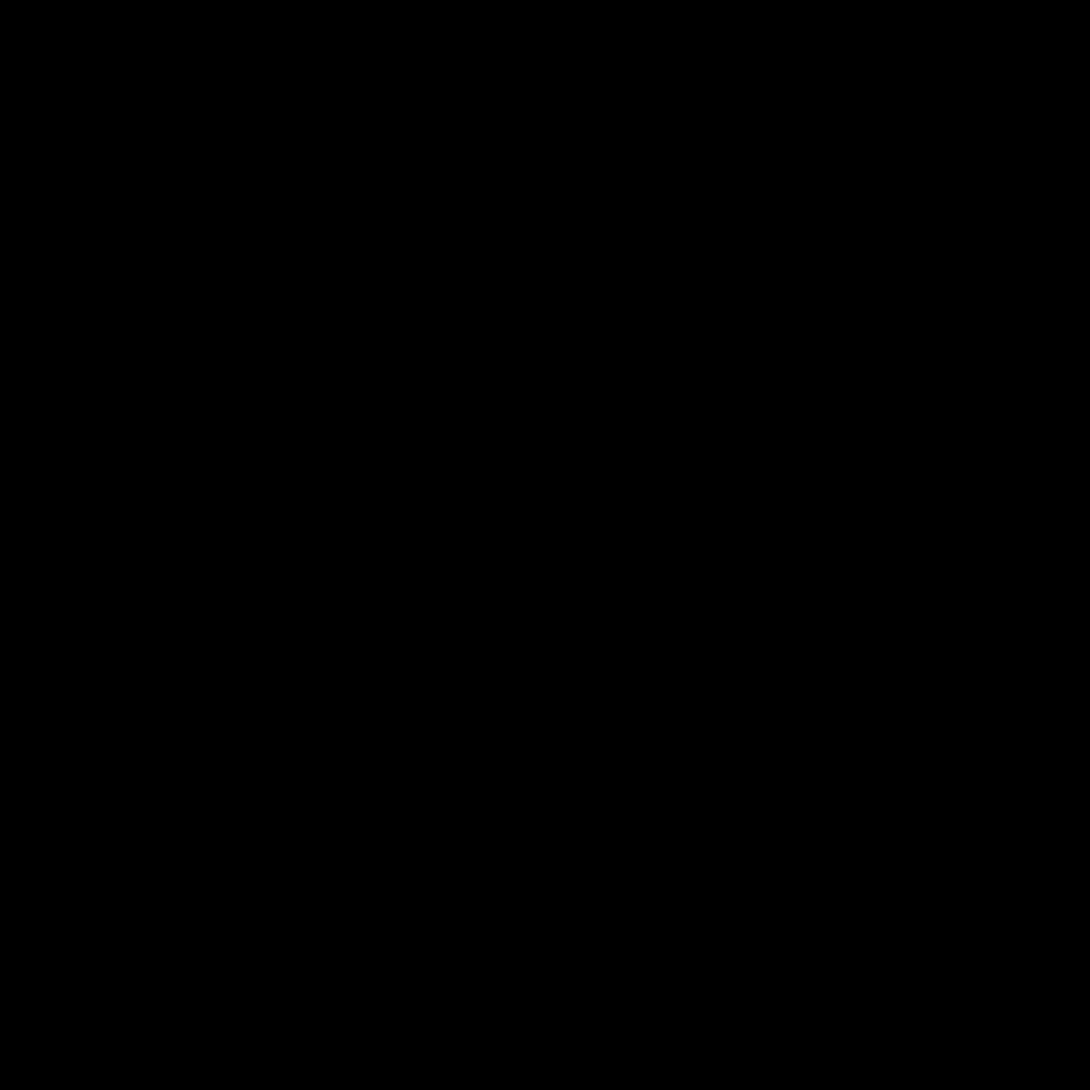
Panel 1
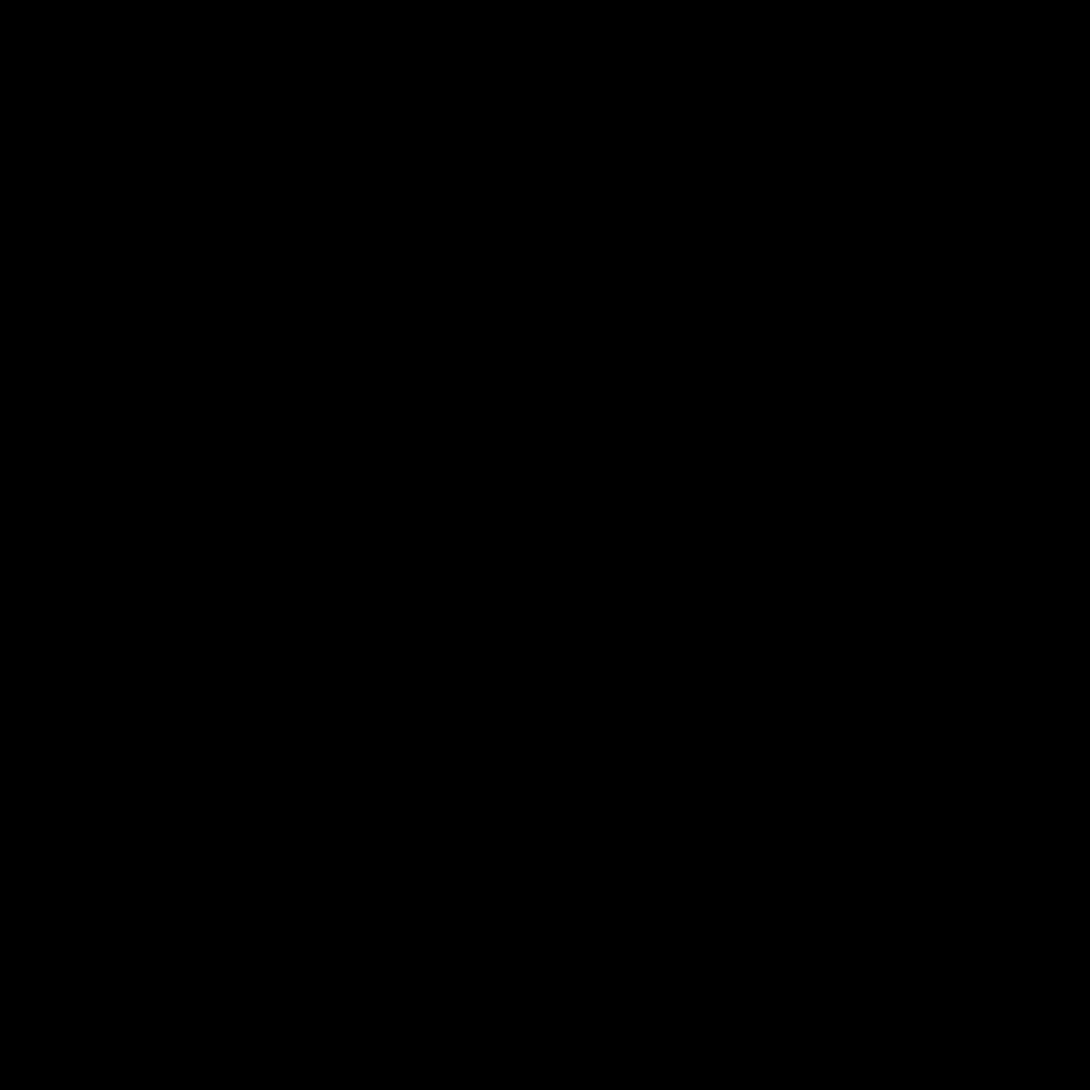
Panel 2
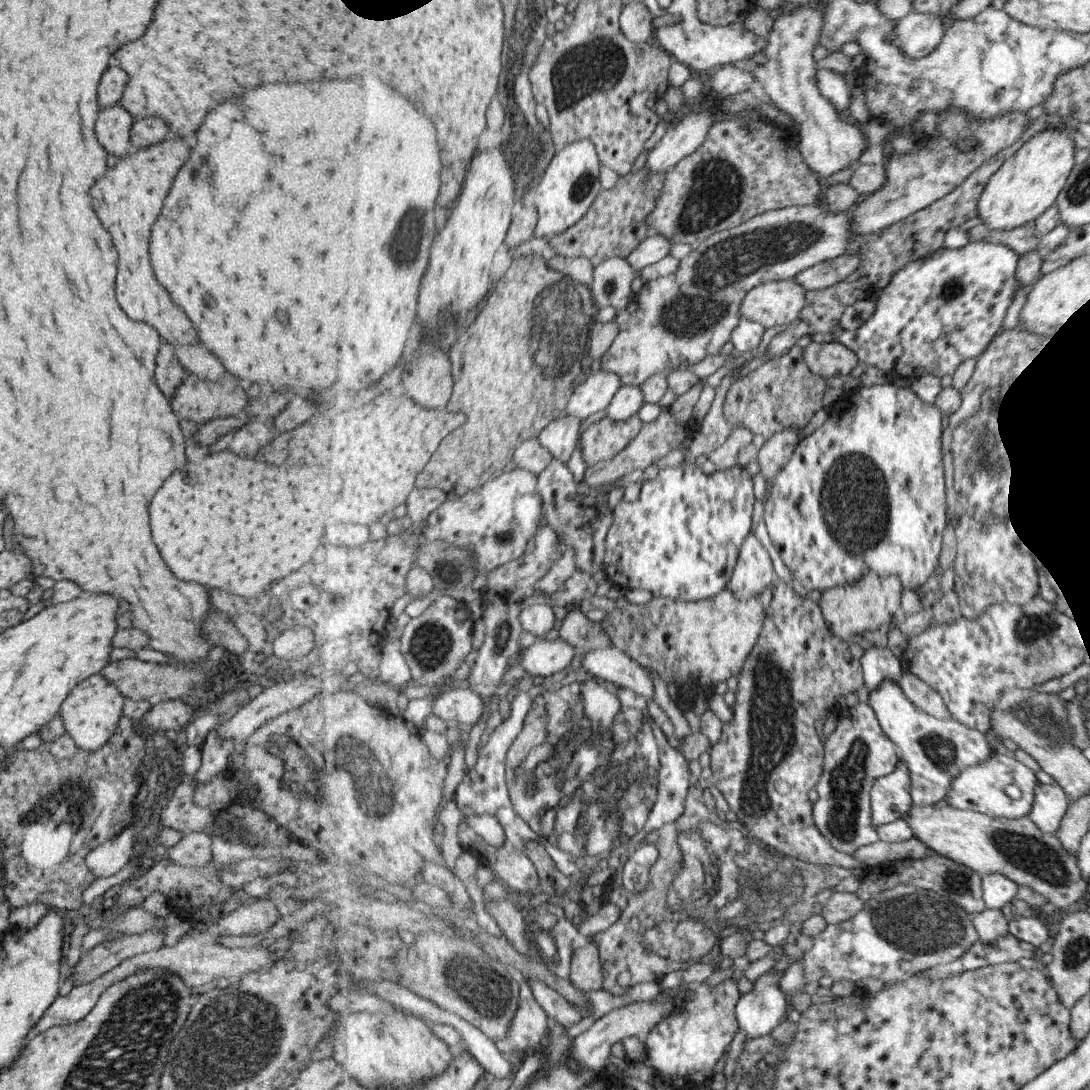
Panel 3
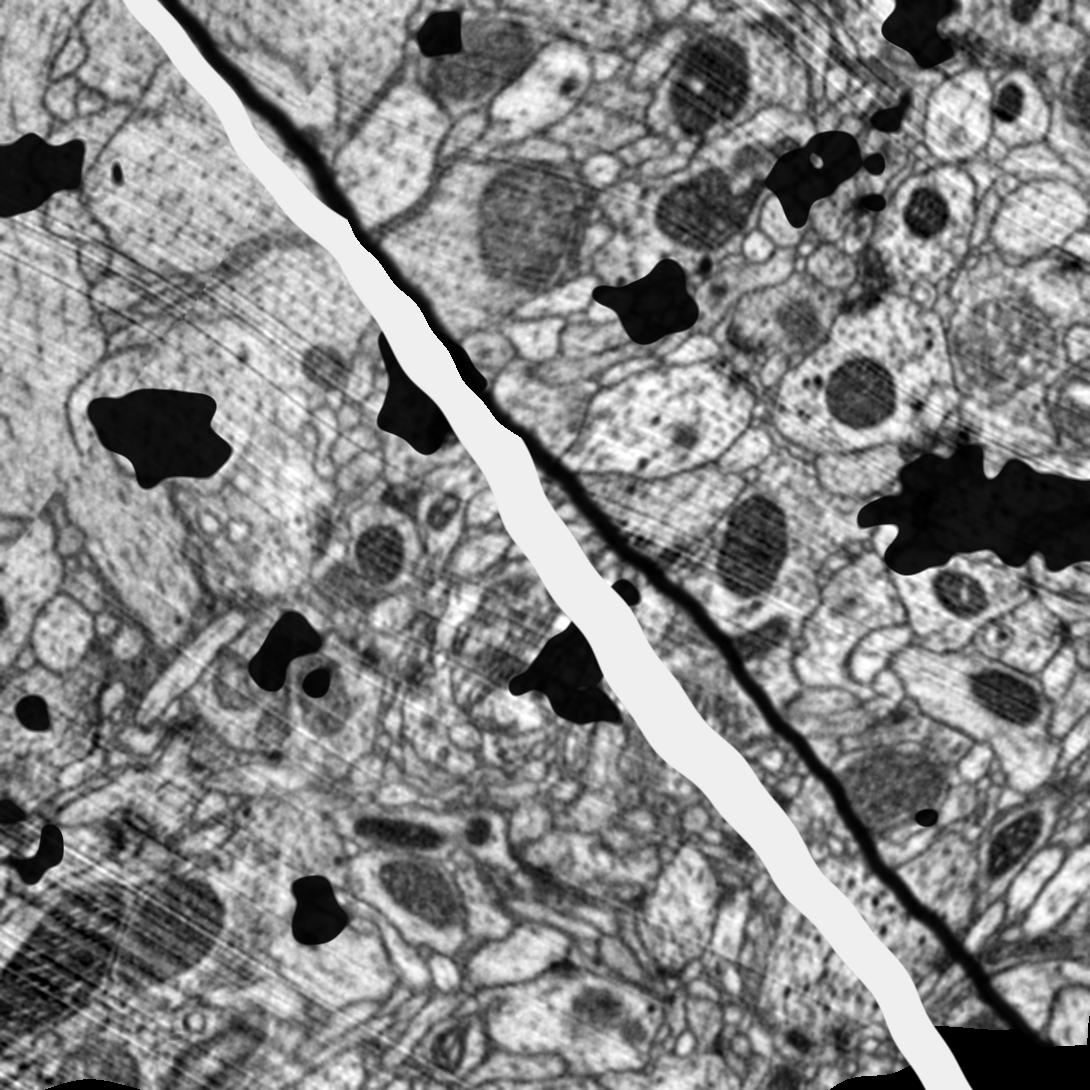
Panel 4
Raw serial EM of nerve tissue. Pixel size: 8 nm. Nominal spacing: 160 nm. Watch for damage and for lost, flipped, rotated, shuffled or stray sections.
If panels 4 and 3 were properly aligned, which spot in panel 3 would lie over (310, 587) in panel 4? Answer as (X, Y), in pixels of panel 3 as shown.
(348, 677)

